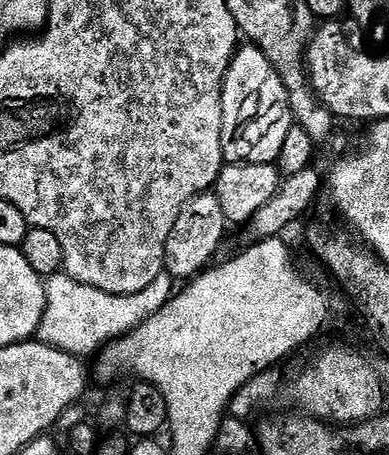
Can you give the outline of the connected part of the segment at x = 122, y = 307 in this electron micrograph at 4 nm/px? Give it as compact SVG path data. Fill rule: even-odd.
M64 271L46 277L45 283L47 305L39 323L38 343L80 358L94 357L111 341L128 336L134 328L153 318L157 310L170 302L177 288L176 281L166 271L157 274L157 278L137 294L109 294L105 290L97 290L97 286L85 286L69 278Z

